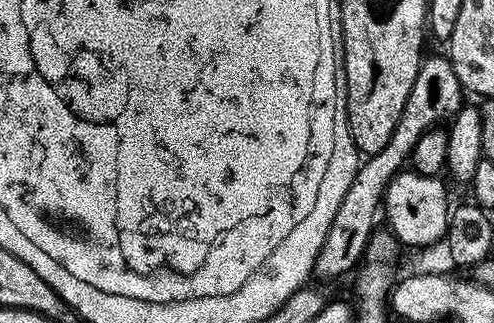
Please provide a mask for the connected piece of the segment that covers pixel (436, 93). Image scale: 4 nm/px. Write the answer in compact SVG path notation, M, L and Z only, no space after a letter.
M426 57L415 76L415 84L411 84L411 96L407 96L407 104L403 104L403 116L399 116L399 124L395 124L391 140L387 140L383 152L368 155L358 165L357 175L351 180L351 188L347 188L347 196L343 196L339 208L335 208L335 220L331 220L331 228L327 228L323 248L319 248L319 256L313 265L314 279L333 282L336 278L343 277L349 269L350 273L360 263L369 237L374 232L373 221L379 218L389 182L396 174L402 173L403 167L410 161L413 149L425 133L448 123L453 115L459 113L463 105L461 97L463 91L448 57Z

